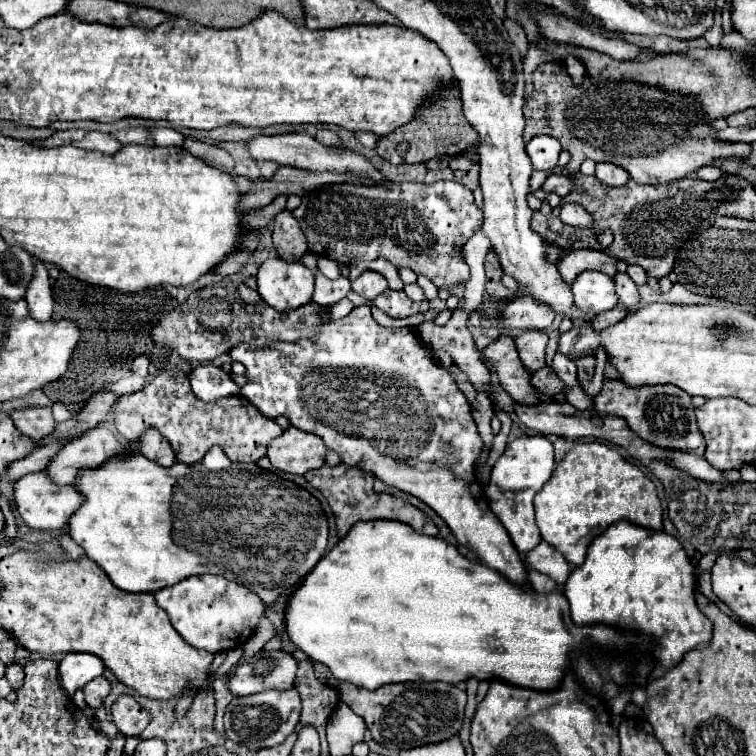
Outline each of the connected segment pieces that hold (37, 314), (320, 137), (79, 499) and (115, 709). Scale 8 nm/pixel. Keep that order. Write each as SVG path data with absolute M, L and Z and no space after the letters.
M34 260L34 264L36 264L36 272L26 292L26 304L32 318L36 318L38 322L46 322L52 318L52 306L54 306L52 288L50 288L48 270L44 268L44 264L40 260Z
M320 130L314 138L316 138L320 144L324 144L324 146L342 146L340 138L338 138L334 132L330 132L330 130Z
M34 472L22 476L14 486L14 498L22 520L30 528L40 528L40 530L64 528L68 524L68 518L80 508L80 504L84 504L84 496L76 490L76 486L58 486L48 478L46 472Z
M122 694L114 704L112 704L112 718L118 730L124 736L140 736L144 728L150 724L152 716L148 710L144 710L132 696Z

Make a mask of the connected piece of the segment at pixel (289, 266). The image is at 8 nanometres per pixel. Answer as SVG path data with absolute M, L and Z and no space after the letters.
M268 258L256 278L258 294L274 310L296 310L312 300L314 274L304 262Z

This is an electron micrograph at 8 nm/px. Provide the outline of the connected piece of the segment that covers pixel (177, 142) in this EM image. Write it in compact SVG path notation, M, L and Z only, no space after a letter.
M152 128L150 134L152 134L156 146L182 146L182 142L184 142L184 136L170 128Z

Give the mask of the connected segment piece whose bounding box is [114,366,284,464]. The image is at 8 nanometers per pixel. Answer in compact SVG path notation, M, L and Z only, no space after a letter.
M174 366L154 376L142 392L120 396L114 406L116 430L130 442L140 442L148 428L160 430L176 452L178 462L196 464L212 446L220 446L232 462L258 462L266 456L270 440L284 430L276 420L262 416L244 396L222 398L220 402L200 402L188 386L188 374Z

